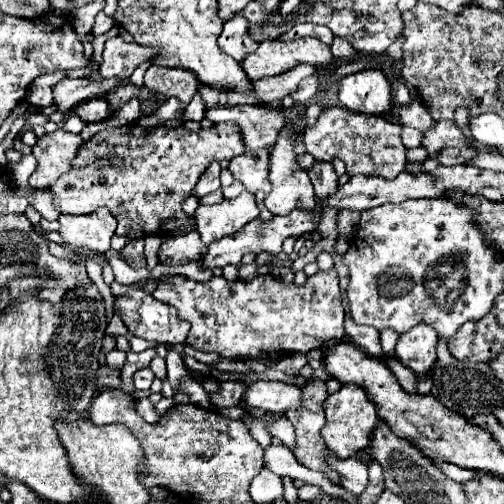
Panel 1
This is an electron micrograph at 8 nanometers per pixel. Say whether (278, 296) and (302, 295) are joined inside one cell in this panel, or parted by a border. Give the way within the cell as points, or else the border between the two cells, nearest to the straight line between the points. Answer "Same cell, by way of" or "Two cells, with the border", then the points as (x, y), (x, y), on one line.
Same cell, by way of (291, 293)

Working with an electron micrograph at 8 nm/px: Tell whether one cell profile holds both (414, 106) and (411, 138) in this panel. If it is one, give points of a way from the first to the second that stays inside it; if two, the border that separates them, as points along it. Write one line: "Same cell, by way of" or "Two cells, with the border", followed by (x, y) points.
Two cells, with the border (403, 126), (410, 126), (412, 128), (424, 132)

